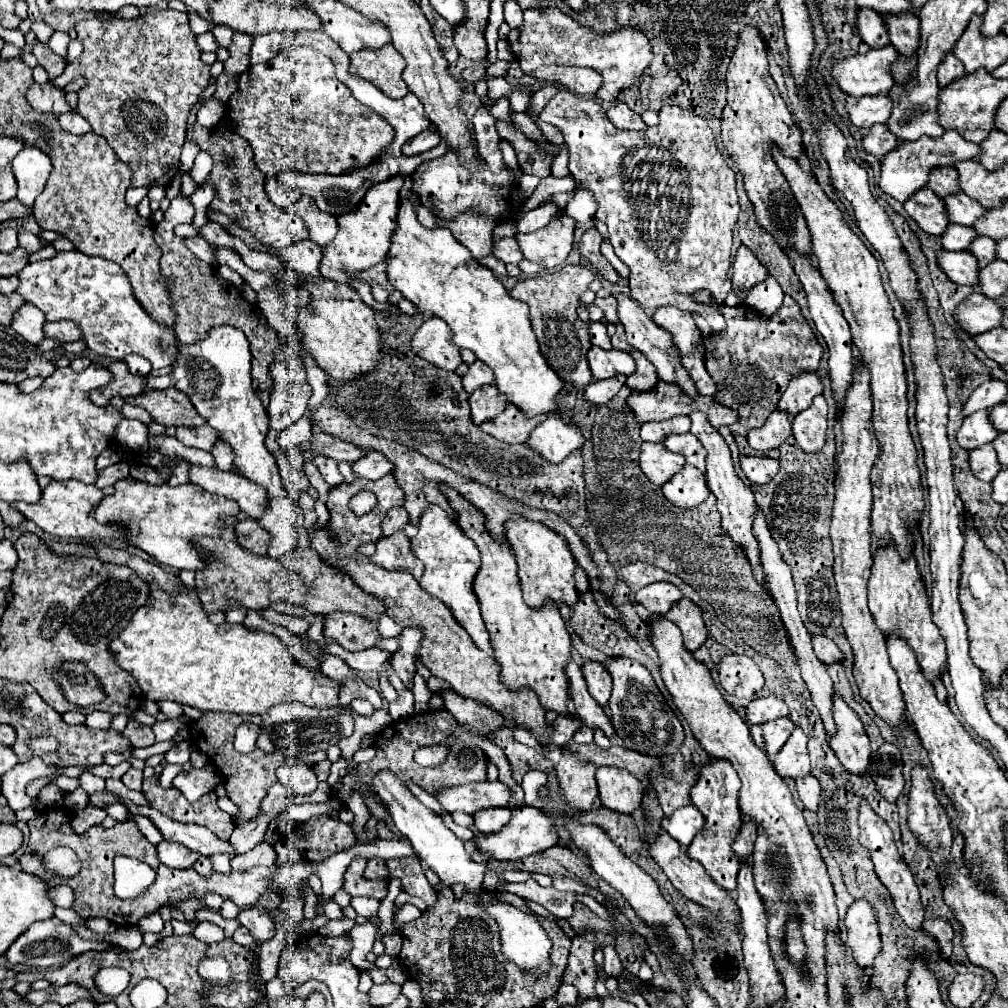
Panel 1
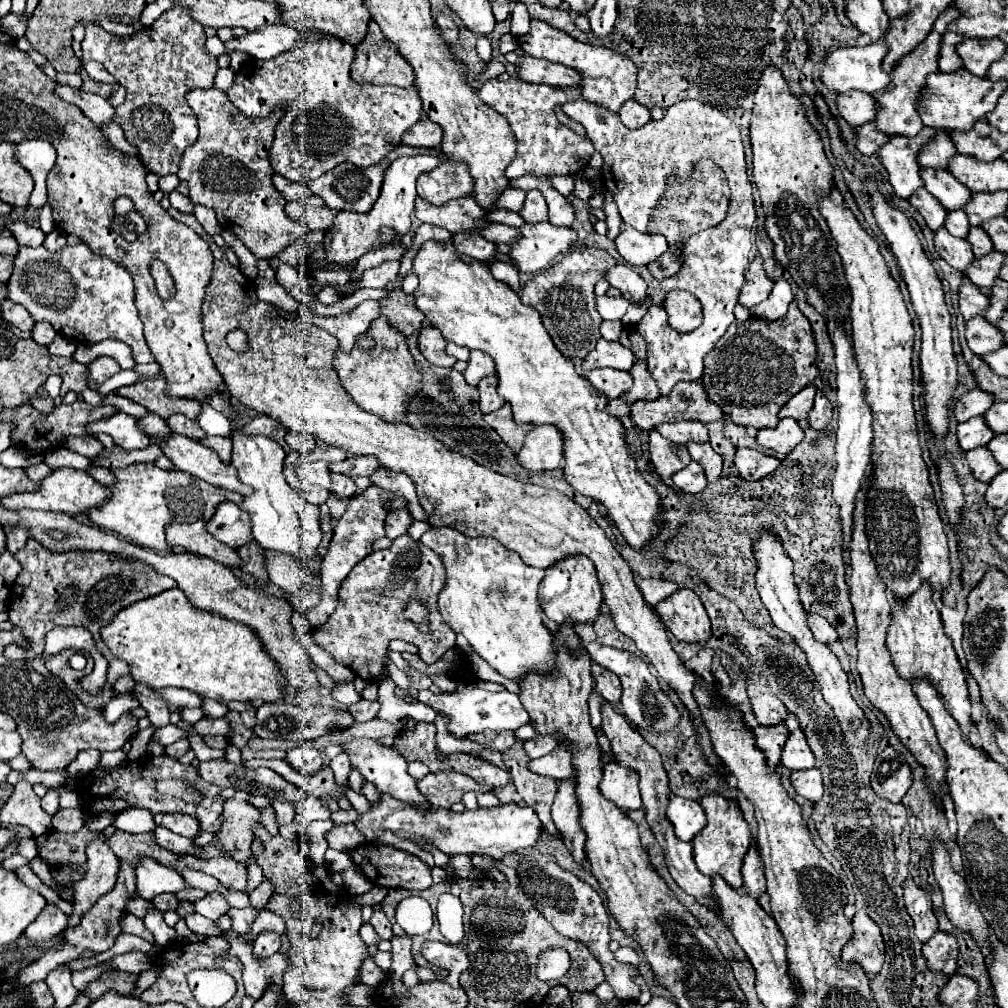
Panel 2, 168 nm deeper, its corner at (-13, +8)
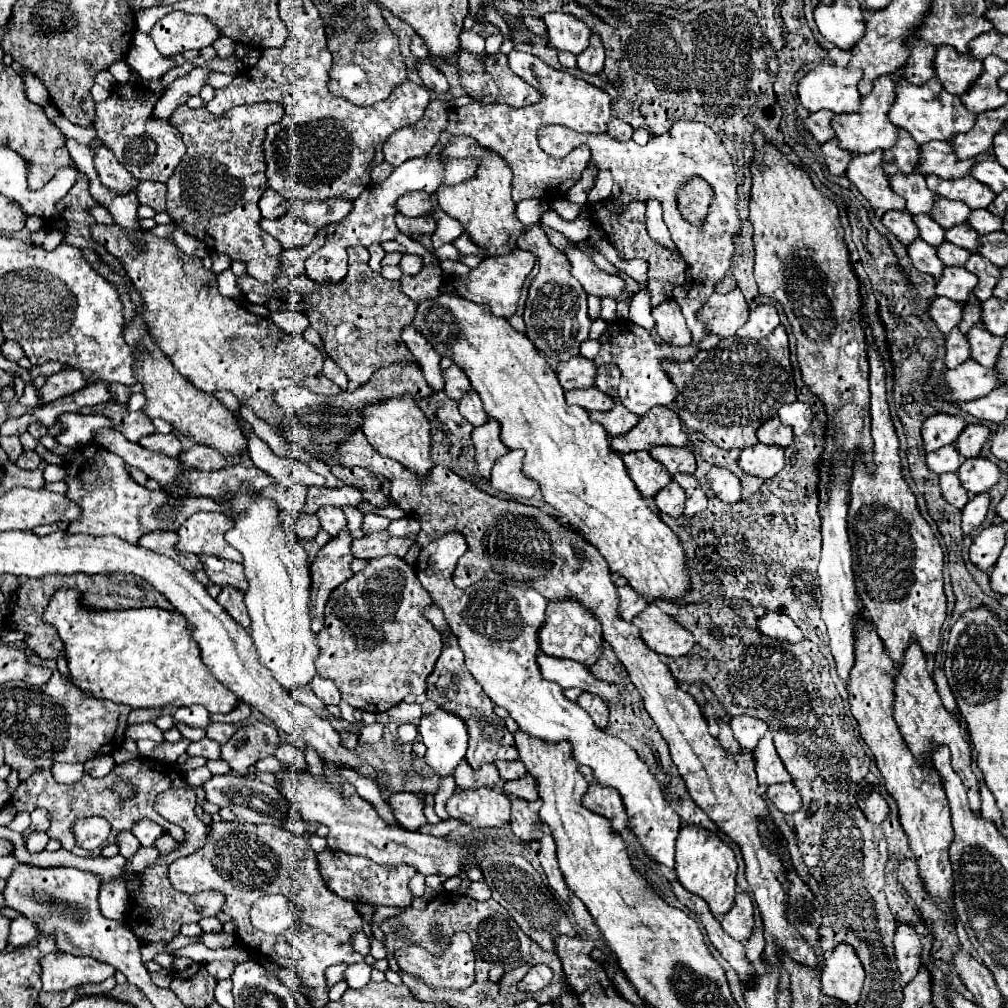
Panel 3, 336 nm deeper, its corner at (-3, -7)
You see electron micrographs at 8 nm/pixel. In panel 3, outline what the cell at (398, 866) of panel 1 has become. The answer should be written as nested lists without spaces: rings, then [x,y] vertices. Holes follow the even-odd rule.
[[[325,849],[319,859],[321,877],[329,883],[329,889],[353,903],[369,903],[369,905],[391,905],[391,907],[409,907],[413,901],[409,881],[415,875],[413,867],[385,867],[369,861],[367,857],[357,857],[341,851]]]

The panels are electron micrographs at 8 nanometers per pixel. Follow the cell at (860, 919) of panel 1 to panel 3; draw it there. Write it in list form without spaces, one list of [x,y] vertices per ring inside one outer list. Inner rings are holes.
[[[841,943],[825,961],[825,969],[821,973],[821,989],[825,995],[853,1005],[861,997],[863,981],[865,969],[857,957],[857,951],[851,945]]]

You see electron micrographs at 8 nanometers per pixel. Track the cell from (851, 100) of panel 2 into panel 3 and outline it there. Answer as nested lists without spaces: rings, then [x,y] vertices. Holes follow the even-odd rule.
[[[817,111],[817,113],[811,113],[811,115],[805,119],[805,127],[813,133],[813,137],[815,137],[819,143],[827,143],[827,141],[835,139],[835,131],[833,131],[833,127],[831,127],[833,117],[835,117],[833,111]]]

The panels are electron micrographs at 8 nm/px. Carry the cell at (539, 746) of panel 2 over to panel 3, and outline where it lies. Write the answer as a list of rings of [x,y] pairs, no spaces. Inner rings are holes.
[[[517,759],[517,761],[497,761],[495,763],[499,767],[499,773],[501,773],[501,779],[505,781],[511,781],[511,779],[521,779],[527,775],[525,771],[525,765]]]

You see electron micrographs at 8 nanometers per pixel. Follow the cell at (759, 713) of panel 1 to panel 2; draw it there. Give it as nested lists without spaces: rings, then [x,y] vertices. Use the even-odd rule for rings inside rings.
[[[759,694],[751,698],[751,708],[761,726],[777,726],[787,718],[787,708],[773,694]]]

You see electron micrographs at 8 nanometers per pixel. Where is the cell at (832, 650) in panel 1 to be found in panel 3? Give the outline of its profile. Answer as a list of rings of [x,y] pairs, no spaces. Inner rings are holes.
[[[767,613],[767,615],[759,617],[759,629],[765,635],[785,641],[785,643],[797,643],[797,641],[805,639],[801,629],[793,623],[793,619],[787,615],[779,615],[779,613]]]

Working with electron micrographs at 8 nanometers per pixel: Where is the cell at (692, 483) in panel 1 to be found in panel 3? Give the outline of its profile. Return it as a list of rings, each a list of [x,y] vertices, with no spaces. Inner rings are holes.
[[[671,481],[667,487],[663,487],[655,495],[655,503],[661,513],[667,513],[671,517],[679,517],[685,509],[685,491],[677,481]]]

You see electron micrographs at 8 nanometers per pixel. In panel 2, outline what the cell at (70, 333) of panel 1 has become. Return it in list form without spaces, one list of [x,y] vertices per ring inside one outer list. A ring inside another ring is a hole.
[[[37,322],[35,328],[31,330],[31,338],[37,342],[37,344],[43,344],[47,346],[49,342],[53,342],[53,338],[57,336],[57,332],[51,328],[51,324],[47,322]]]

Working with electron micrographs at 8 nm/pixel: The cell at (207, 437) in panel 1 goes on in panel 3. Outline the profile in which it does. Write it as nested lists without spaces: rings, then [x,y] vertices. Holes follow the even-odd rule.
[[[153,433],[153,435],[147,435],[139,441],[143,447],[147,449],[153,449],[153,451],[159,451],[159,453],[165,453],[169,457],[177,457],[183,453],[183,445],[181,441],[169,433],[169,435],[161,435],[161,433]]]

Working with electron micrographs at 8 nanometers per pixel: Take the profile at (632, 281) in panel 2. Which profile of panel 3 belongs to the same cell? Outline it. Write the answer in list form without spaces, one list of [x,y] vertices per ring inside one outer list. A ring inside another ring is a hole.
[[[569,245],[565,249],[565,255],[569,257],[573,277],[581,283],[585,293],[603,299],[603,297],[619,297],[621,291],[625,289],[625,281],[619,275],[603,273],[599,267],[595,267],[589,255],[579,251],[575,245]]]

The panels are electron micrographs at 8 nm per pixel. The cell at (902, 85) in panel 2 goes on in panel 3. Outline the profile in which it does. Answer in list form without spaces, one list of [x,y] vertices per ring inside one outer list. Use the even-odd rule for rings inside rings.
[[[885,75],[875,79],[873,91],[863,97],[863,103],[857,113],[845,113],[845,115],[835,115],[833,119],[833,129],[837,131],[837,141],[841,149],[849,149],[853,153],[873,153],[877,149],[889,149],[897,143],[899,139],[899,129],[889,123],[889,109],[895,101],[895,87],[901,81],[901,75]]]

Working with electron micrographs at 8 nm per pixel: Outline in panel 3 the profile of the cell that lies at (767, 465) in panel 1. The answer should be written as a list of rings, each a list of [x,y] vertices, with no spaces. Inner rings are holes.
[[[713,467],[707,473],[707,481],[711,485],[711,491],[725,503],[735,503],[741,499],[741,481],[735,473],[723,467]]]

